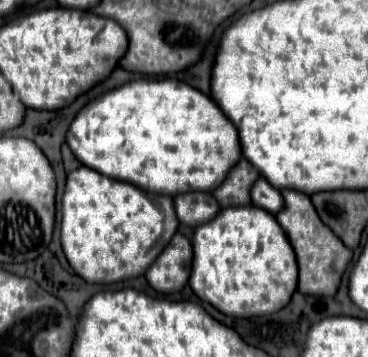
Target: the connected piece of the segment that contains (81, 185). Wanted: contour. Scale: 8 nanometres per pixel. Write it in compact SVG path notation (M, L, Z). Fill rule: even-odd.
M80 166L66 176L60 242L72 270L86 282L110 284L140 276L156 260L178 228L172 198L140 190Z

